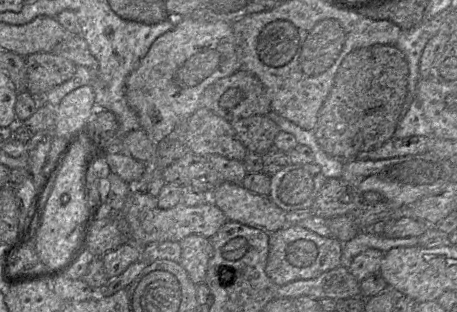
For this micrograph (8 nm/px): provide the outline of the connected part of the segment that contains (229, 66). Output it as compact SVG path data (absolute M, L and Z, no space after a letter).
M176 18L176 26L155 40L148 53L127 77L125 95L128 105L138 116L141 129L153 142L159 143L201 107L201 97L208 86L240 69L232 23Z

